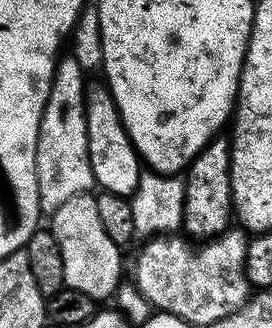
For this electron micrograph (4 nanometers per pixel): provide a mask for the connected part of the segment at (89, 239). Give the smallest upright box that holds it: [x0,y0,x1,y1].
[49,192,122,302]

